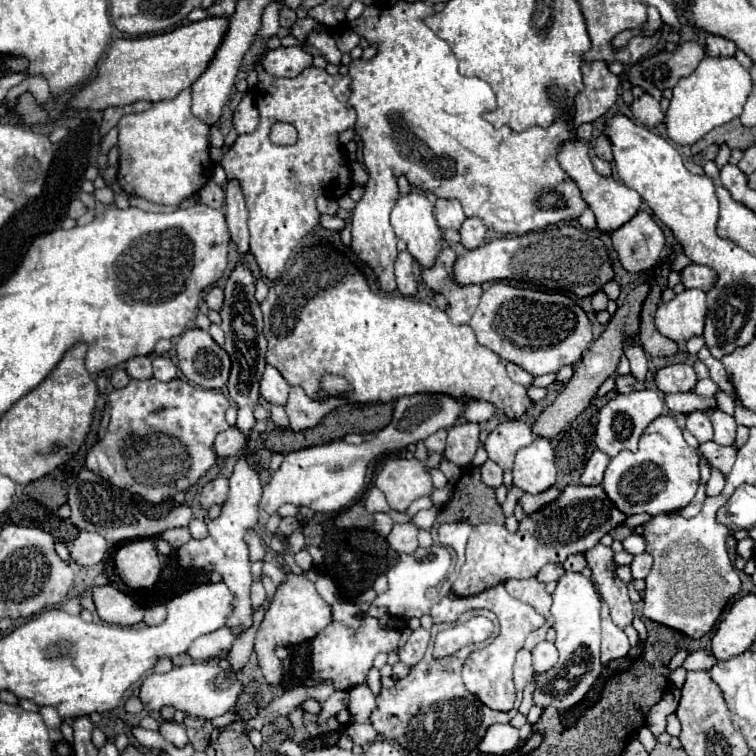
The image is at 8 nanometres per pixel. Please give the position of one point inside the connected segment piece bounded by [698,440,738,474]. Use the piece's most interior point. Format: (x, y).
(722, 457)

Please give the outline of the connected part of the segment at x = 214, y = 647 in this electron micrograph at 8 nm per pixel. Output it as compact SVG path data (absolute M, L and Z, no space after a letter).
M220 628L216 632L210 632L210 634L196 638L192 642L192 646L188 648L188 656L192 660L210 660L210 658L222 656L230 650L234 640L236 638L232 636L232 632L228 628Z

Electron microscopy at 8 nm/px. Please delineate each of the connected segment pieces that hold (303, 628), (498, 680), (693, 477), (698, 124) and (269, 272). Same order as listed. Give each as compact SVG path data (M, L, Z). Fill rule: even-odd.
M306 572L288 574L286 582L282 582L276 588L276 594L266 610L266 616L260 622L260 630L258 630L256 642L254 642L254 650L258 654L258 664L262 668L264 678L272 684L280 682L282 662L276 658L278 646L294 646L304 640L312 640L312 638L316 638L316 634L320 634L320 630L324 630L324 626L328 626L328 622L332 622L330 606L320 598L320 594L314 588L314 582L308 578L308 574Z
M498 584L494 588L484 590L482 594L472 596L472 608L474 606L488 608L488 610L492 610L498 616L498 620L500 620L500 634L486 648L474 650L468 656L468 660L464 662L464 668L462 668L464 684L466 684L468 692L472 692L484 706L488 706L492 710L510 710L514 706L514 700L516 700L516 690L514 690L514 682L512 682L512 664L514 664L516 652L524 646L526 636L532 630L540 628L546 620L544 620L544 616L540 616L528 604L522 604L516 598L512 598L504 590L504 584Z
M660 416L644 430L638 450L622 450L604 472L602 488L608 498L628 516L648 512L652 516L670 514L684 508L696 494L700 480L700 456L690 448L674 416Z
M704 56L698 64L698 68L686 76L680 78L678 84L674 86L674 96L670 100L670 108L666 114L666 128L668 128L668 136L672 142L680 144L680 146L692 146L694 142L698 142L702 136L706 136L710 130L728 124L732 118L742 114L744 102L748 98L752 90L752 78L750 72L746 68L742 68L742 64L734 58L734 56Z
M260 58L254 62L254 70L258 72L258 86L254 92L254 102L260 112L260 124L254 132L238 136L234 146L226 154L222 152L222 148L212 148L212 160L226 170L228 180L236 178L240 182L240 188L242 188L242 194L246 200L246 208L248 208L250 252L254 254L262 276L274 282L282 274L286 260L290 258L294 246L300 246L302 240L310 232L318 230L320 212L316 210L316 198L318 196L342 198L352 188L352 178L350 178L350 170L346 164L344 146L340 144L338 136L346 128L354 126L356 112L348 106L348 94L352 94L352 90L350 90L352 78L348 78L348 76L340 76L340 74L330 76L326 70L310 66L296 78L276 78L262 68ZM276 122L292 124L298 130L298 142L290 144L290 146L274 144L270 140L270 128Z

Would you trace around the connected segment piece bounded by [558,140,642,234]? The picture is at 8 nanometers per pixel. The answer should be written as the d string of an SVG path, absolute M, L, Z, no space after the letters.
M582 140L568 142L568 146L564 146L562 152L566 152L566 150L568 150L568 156L558 156L558 162L566 170L566 174L578 184L578 188L582 190L584 200L588 202L588 206L596 214L596 224L602 234L610 234L612 230L618 230L620 226L624 226L624 222L630 222L640 212L640 206L642 206L640 194L636 190L626 188L622 182L618 182L614 178L604 178L604 176L596 174L592 160L588 158L588 146Z

